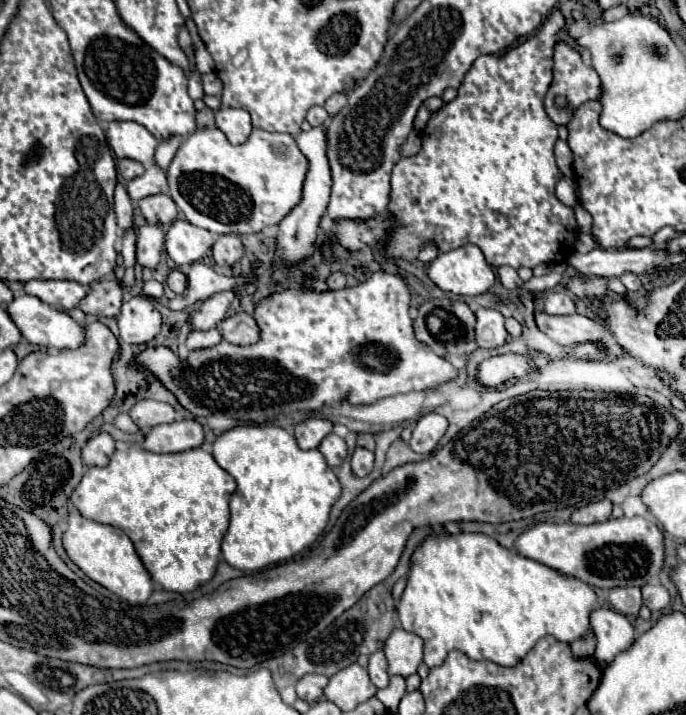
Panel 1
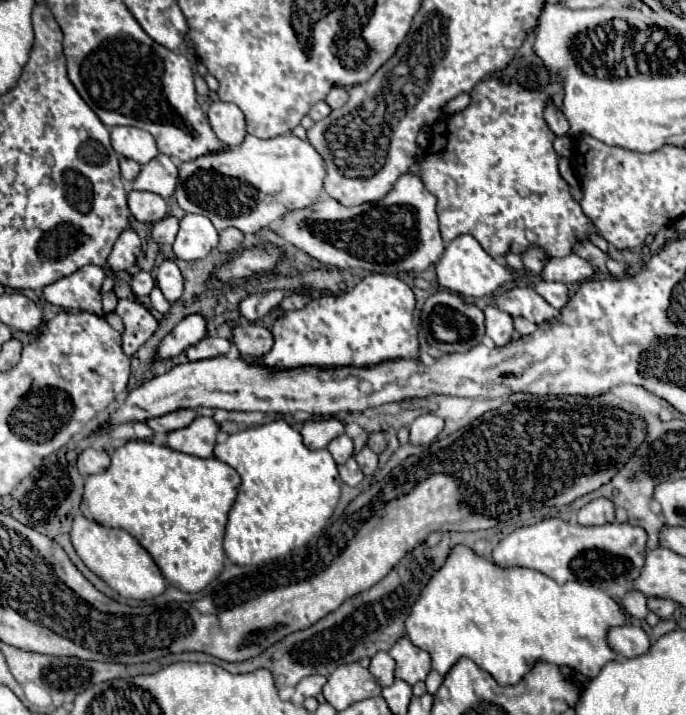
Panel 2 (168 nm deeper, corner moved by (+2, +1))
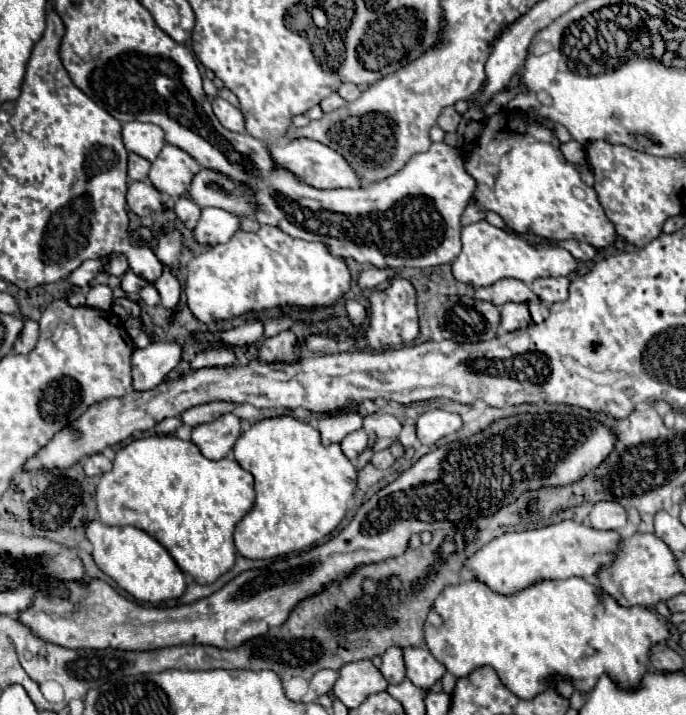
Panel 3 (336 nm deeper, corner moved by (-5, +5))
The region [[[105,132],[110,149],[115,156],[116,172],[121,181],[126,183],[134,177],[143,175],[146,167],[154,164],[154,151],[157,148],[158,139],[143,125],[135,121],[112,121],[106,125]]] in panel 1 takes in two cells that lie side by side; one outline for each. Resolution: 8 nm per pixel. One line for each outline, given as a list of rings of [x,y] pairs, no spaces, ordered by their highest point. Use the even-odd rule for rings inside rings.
[[[112,121],[105,132],[115,158],[133,159],[144,167],[154,164],[158,139],[143,125],[135,121]]]
[[[115,158],[116,160],[116,172],[118,172],[119,179],[125,182],[143,175],[146,171],[146,167],[133,159]]]

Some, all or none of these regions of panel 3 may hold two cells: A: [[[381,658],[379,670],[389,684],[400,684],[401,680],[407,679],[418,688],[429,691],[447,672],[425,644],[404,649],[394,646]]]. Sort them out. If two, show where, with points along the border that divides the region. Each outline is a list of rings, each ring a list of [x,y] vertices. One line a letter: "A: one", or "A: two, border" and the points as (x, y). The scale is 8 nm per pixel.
A: two, border (403, 649), (402, 659), (405, 678)

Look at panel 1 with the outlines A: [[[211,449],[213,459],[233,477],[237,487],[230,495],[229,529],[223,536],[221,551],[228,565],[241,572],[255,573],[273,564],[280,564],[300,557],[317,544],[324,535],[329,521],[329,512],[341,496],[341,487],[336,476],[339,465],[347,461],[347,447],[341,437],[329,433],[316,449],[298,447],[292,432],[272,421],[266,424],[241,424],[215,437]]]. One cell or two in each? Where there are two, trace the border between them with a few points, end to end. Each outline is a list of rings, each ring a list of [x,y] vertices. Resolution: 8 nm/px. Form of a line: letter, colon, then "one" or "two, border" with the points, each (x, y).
A: two, border (316, 448), (324, 460), (335, 471)

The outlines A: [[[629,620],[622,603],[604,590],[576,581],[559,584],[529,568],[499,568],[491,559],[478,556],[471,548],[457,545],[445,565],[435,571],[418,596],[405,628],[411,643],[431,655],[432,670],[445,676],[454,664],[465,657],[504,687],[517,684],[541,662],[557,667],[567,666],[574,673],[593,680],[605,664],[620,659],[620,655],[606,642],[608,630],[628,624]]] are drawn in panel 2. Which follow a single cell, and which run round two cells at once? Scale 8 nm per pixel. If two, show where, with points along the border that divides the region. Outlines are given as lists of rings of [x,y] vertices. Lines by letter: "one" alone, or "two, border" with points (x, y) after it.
A: one

